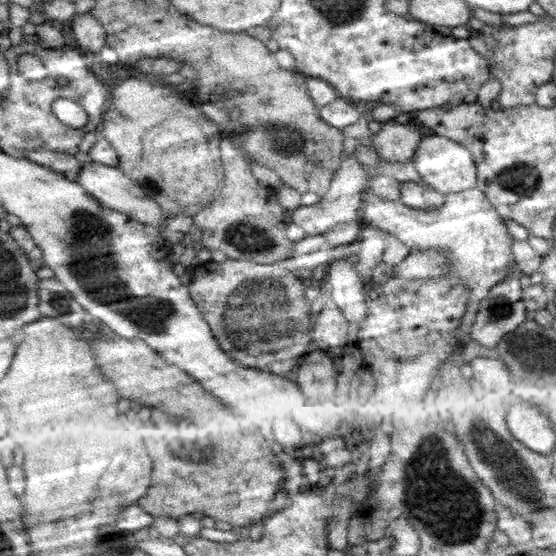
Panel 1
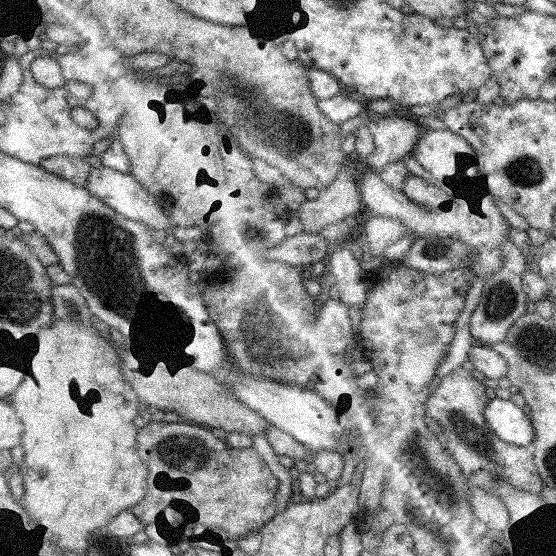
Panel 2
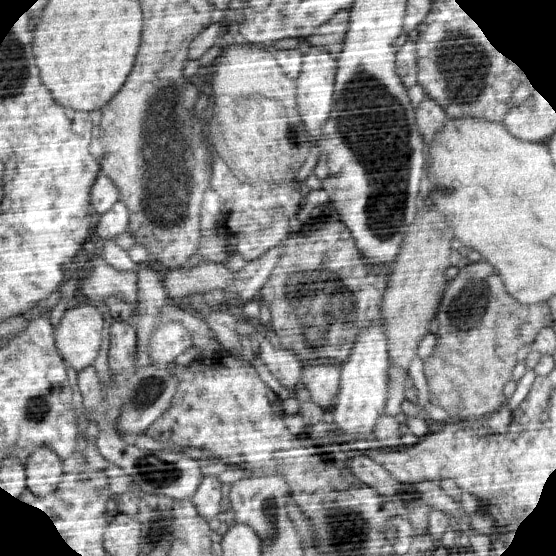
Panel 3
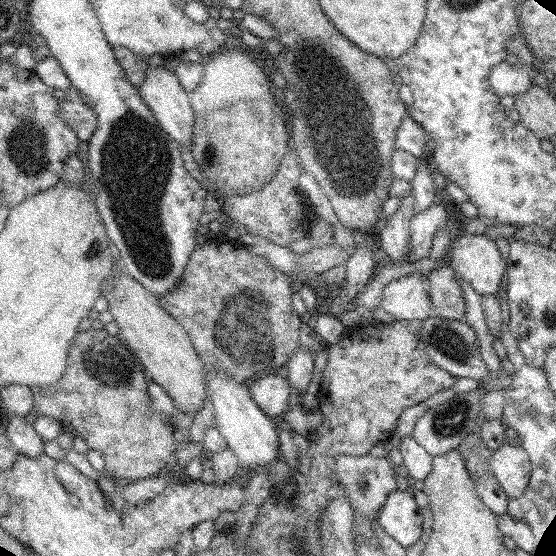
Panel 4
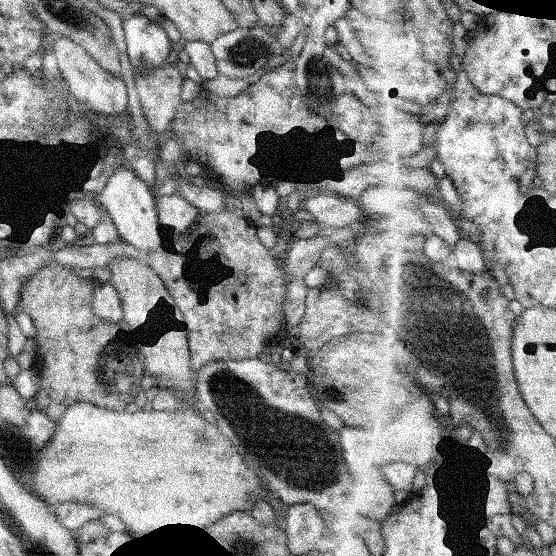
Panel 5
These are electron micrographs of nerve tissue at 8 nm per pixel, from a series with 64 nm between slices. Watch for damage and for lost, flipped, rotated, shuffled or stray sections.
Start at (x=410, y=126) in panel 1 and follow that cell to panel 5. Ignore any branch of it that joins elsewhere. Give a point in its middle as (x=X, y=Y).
(x=350, y=183)

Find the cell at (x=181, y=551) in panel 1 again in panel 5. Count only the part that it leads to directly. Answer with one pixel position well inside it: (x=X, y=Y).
(x=12, y=404)

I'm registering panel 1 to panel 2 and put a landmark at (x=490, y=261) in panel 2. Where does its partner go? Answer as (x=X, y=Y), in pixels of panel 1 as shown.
(x=486, y=269)

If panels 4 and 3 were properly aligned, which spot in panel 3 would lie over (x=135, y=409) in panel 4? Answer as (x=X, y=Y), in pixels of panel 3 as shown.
(x=456, y=351)

